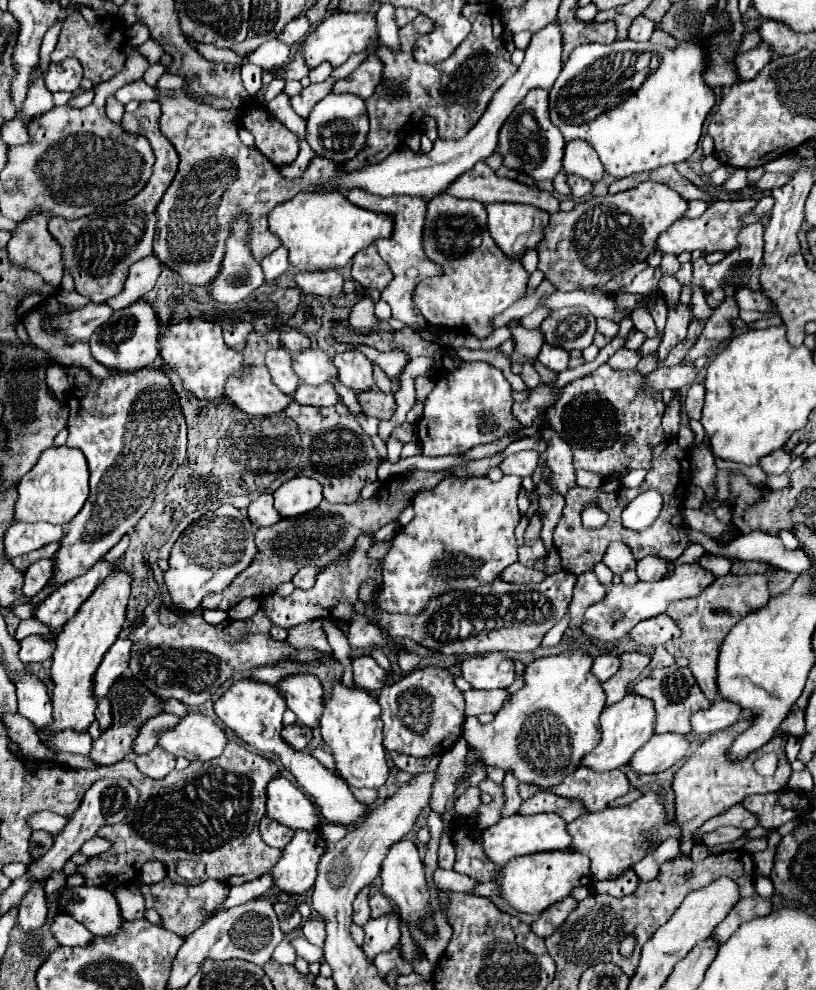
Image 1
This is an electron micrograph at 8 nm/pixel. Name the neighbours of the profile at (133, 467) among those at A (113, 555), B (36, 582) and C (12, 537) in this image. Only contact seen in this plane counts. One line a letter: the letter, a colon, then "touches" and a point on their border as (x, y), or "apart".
A: touches (114, 545)
B: touches (54, 572)
C: touches (63, 534)

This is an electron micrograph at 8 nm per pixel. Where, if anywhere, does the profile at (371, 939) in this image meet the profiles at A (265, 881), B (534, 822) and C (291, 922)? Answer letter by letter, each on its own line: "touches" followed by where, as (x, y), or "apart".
A: apart
B: apart
C: apart

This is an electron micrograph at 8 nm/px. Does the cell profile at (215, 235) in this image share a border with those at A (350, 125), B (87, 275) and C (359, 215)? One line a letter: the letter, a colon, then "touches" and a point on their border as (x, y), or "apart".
A: touches (328, 159)
B: touches (173, 177)
C: touches (277, 205)

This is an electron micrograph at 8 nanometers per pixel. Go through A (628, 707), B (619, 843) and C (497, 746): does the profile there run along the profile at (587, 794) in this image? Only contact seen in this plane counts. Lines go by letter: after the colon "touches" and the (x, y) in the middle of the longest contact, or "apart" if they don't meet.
A: touches (601, 771)
B: touches (595, 811)
C: touches (563, 779)

